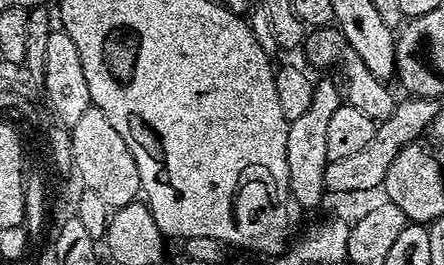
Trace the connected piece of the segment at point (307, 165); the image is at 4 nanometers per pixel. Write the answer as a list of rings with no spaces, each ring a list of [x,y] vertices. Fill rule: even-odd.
[[[317,79],[313,84],[313,96],[307,113],[295,117],[289,125],[287,133],[287,177],[289,178],[289,197],[294,204],[301,207],[322,206],[326,198],[325,166],[329,164],[327,157],[327,125],[331,121],[331,113],[343,105],[343,91],[329,79]]]

